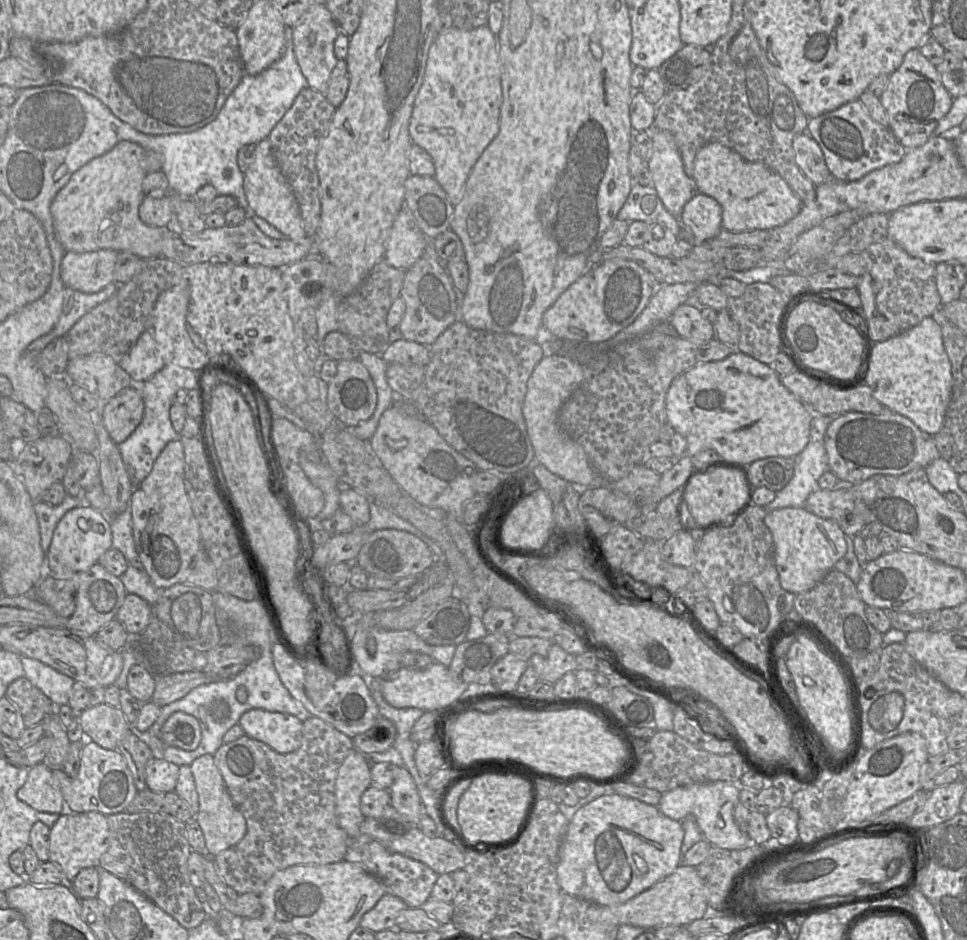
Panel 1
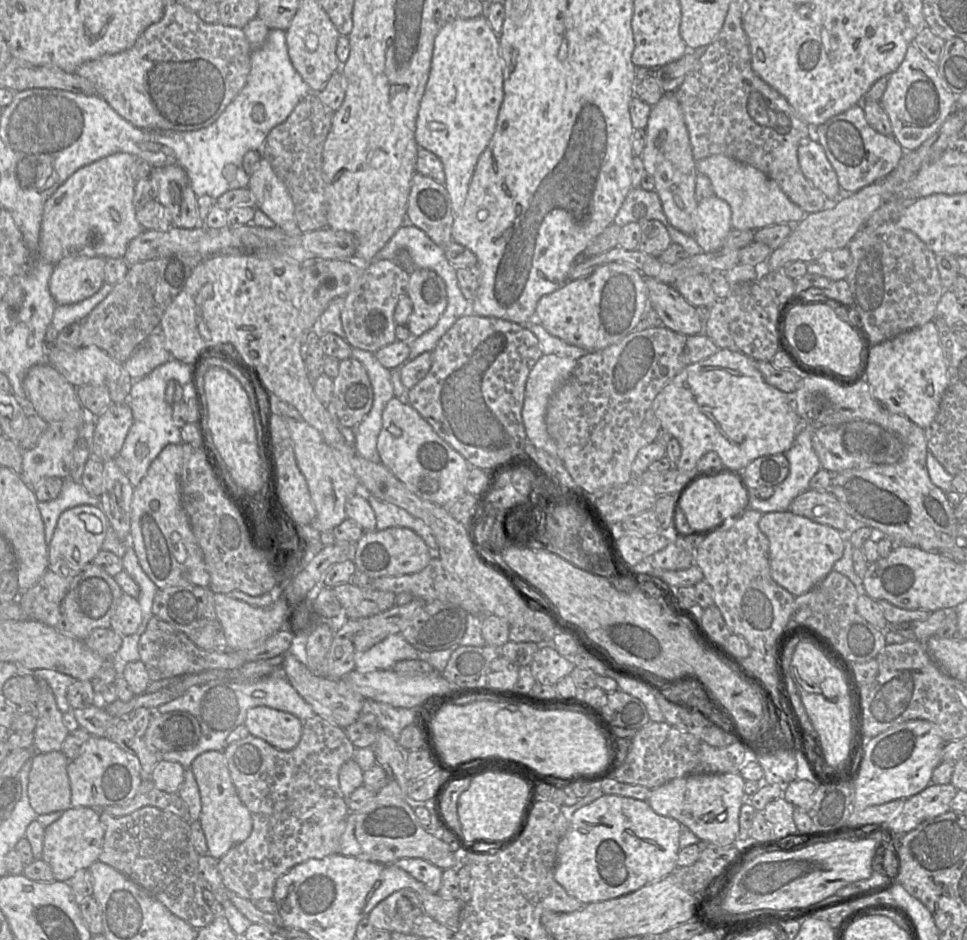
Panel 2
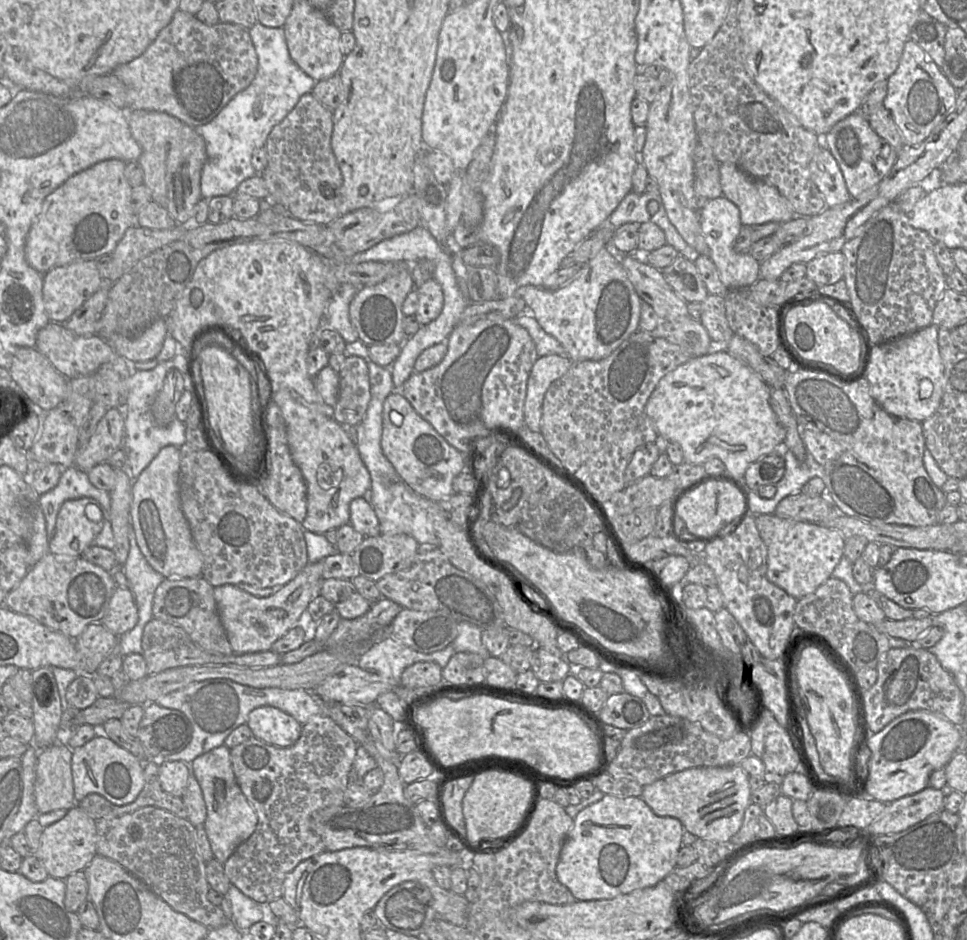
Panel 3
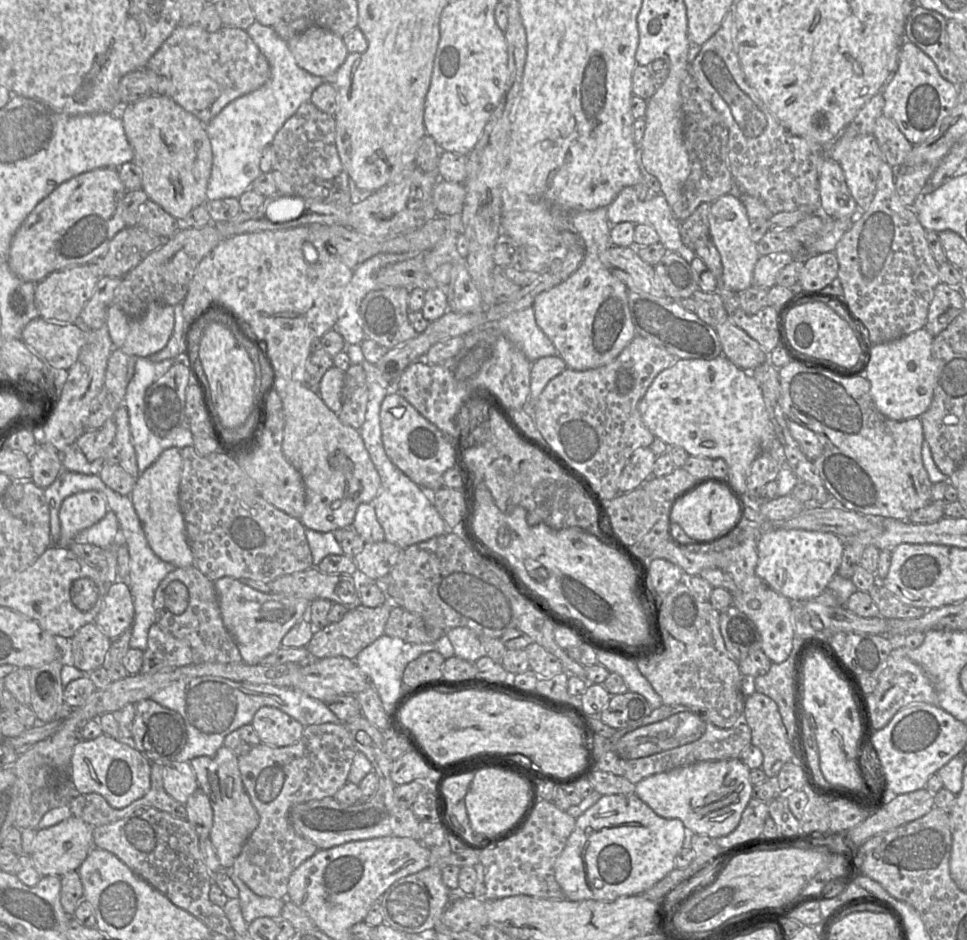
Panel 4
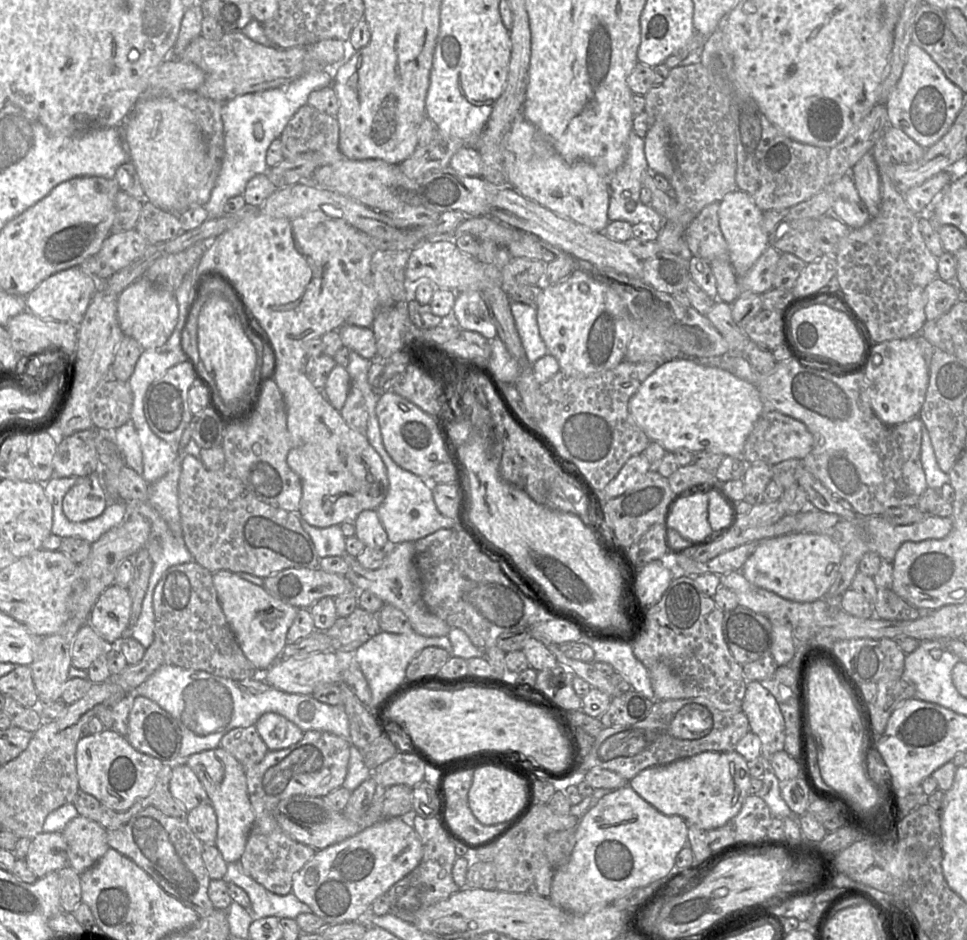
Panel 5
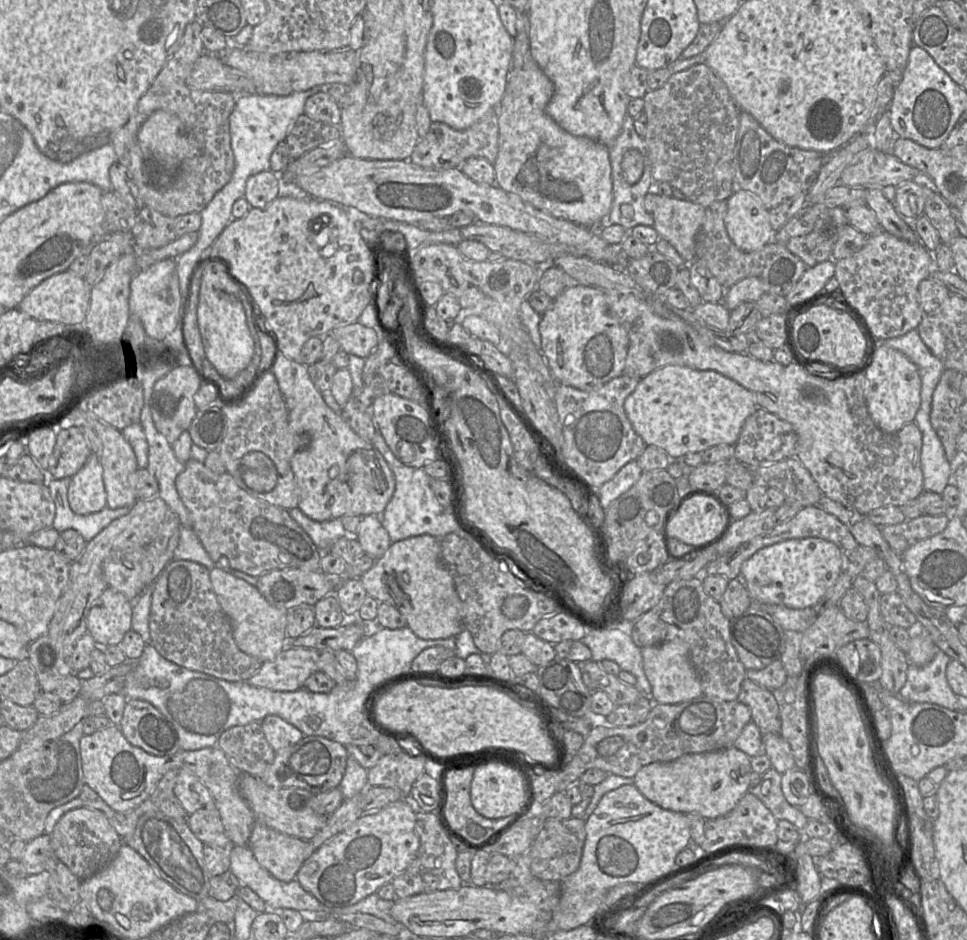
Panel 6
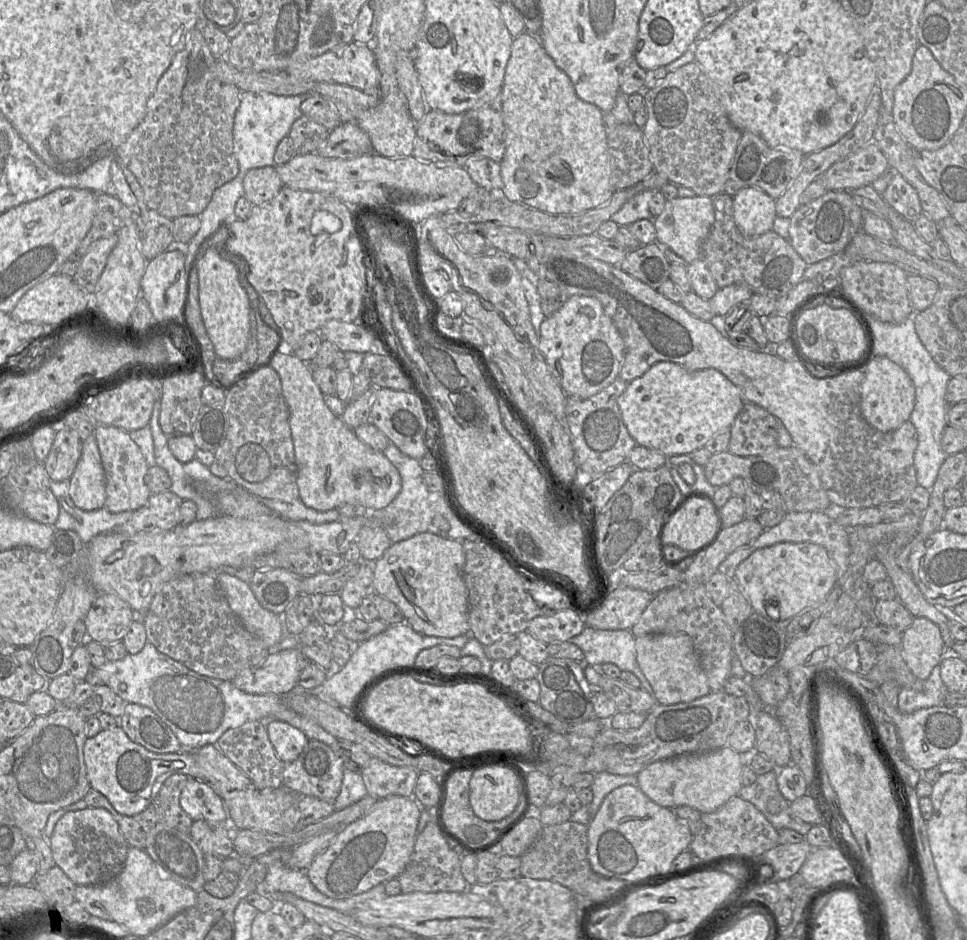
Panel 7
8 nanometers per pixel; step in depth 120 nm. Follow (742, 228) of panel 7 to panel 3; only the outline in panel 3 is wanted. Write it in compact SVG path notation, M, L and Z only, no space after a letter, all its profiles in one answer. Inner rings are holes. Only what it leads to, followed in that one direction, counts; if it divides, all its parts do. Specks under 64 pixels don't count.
M725 196L708 201L700 210L700 225L709 248L709 257L716 265L720 280L727 289L752 287L760 278L760 263L750 253L737 253L733 246L742 224L739 208Z

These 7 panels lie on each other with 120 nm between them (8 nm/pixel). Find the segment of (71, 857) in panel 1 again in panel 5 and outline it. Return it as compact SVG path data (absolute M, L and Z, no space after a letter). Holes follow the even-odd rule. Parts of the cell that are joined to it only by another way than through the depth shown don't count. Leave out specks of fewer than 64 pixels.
M41 832L33 839L25 861L37 878L67 866L67 844L61 832Z

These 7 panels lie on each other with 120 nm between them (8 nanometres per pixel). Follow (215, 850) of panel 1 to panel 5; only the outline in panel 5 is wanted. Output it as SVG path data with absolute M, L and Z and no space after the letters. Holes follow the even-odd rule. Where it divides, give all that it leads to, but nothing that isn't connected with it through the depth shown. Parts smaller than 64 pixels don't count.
M220 746L192 754L182 762L195 773L214 807L217 816L215 846L226 863L237 862L244 852L254 821L254 812L247 791L246 769L232 754Z

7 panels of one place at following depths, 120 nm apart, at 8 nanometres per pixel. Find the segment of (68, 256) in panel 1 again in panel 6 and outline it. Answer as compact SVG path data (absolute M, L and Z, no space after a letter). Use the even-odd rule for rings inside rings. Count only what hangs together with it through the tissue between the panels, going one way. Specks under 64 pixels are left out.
M66 270L40 282L23 298L18 309L35 319L81 326L89 307L90 289L83 277Z

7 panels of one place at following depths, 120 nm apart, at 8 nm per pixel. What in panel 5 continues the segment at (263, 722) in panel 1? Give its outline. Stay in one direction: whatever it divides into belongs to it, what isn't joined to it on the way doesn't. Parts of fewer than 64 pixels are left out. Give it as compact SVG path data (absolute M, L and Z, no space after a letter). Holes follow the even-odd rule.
M264 713L256 722L255 727L271 751L288 748L298 743L303 731L286 717L274 713Z

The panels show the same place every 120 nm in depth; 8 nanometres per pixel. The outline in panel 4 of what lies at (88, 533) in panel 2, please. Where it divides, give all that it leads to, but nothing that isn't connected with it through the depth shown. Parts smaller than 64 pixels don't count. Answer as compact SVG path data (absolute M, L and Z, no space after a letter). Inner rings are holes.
M94 490L66 497L59 510L59 539L52 545L69 547L81 531L99 522L108 510L105 496Z

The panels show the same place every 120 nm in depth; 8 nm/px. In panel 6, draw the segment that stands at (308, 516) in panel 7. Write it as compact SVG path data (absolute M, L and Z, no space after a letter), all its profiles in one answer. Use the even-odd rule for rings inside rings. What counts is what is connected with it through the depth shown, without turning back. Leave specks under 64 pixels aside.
M299 507L290 509L289 514L322 552L329 552L336 540L348 535L341 518L318 522L306 516Z

